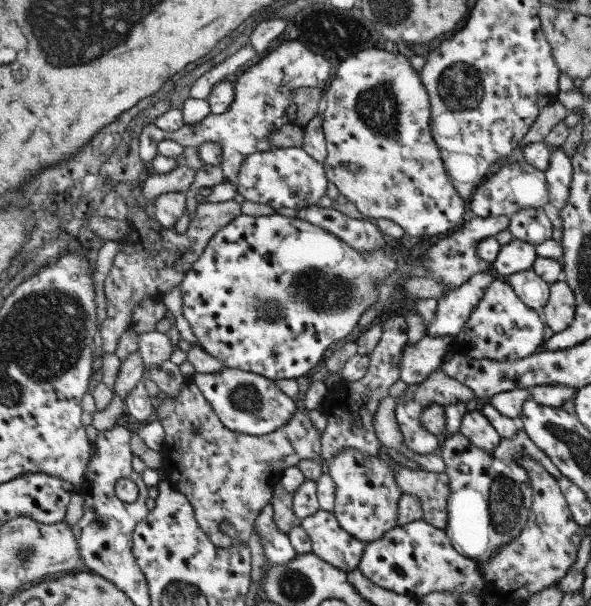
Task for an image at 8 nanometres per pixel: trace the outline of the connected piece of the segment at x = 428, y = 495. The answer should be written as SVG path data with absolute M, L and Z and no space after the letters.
M381 452L380 457L391 463L403 493L412 494L419 499L423 513L421 519L445 530L446 504L449 494L447 475L400 466L385 452Z

